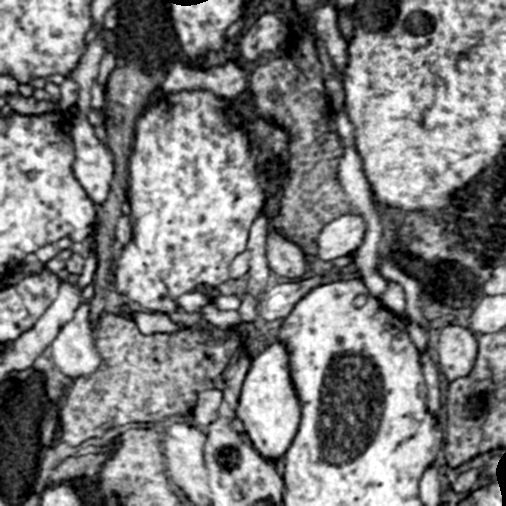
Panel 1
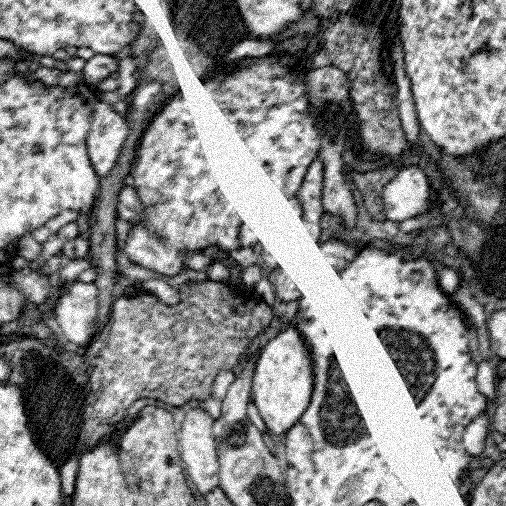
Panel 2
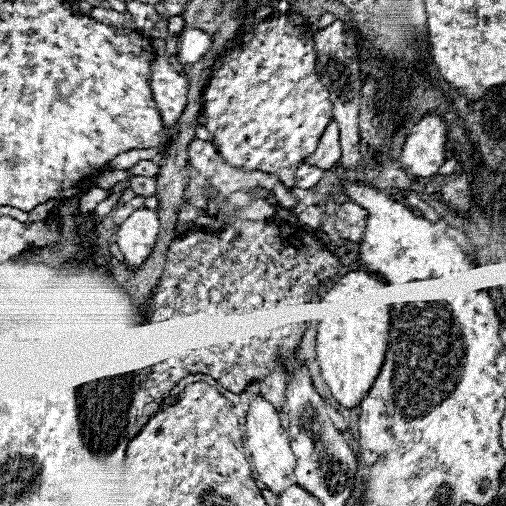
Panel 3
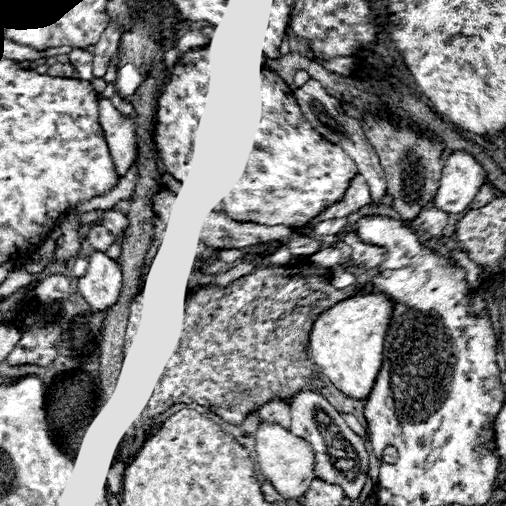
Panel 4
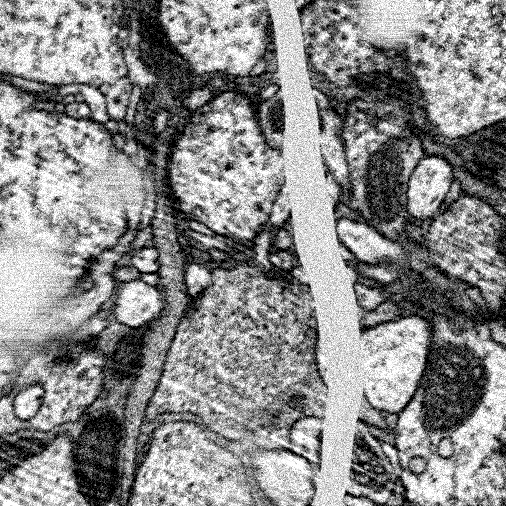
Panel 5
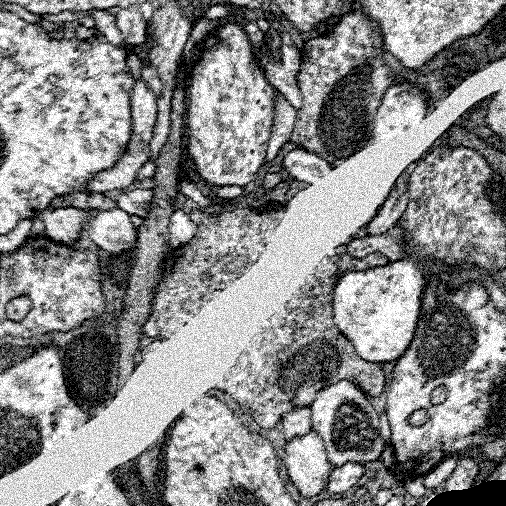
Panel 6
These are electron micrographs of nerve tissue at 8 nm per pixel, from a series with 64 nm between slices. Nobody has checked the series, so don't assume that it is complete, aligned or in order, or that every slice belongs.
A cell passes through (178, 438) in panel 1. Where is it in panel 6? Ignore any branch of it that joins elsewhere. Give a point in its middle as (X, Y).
(305, 460)

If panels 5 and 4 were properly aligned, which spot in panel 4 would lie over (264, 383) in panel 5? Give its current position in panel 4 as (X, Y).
(257, 373)

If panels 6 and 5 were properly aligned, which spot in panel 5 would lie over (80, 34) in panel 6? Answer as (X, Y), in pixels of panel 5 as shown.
(71, 106)

